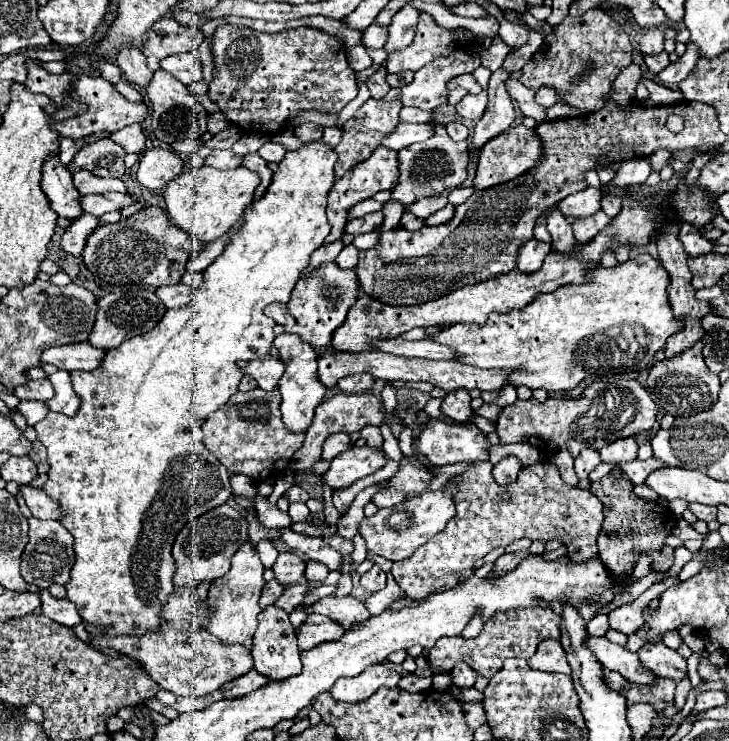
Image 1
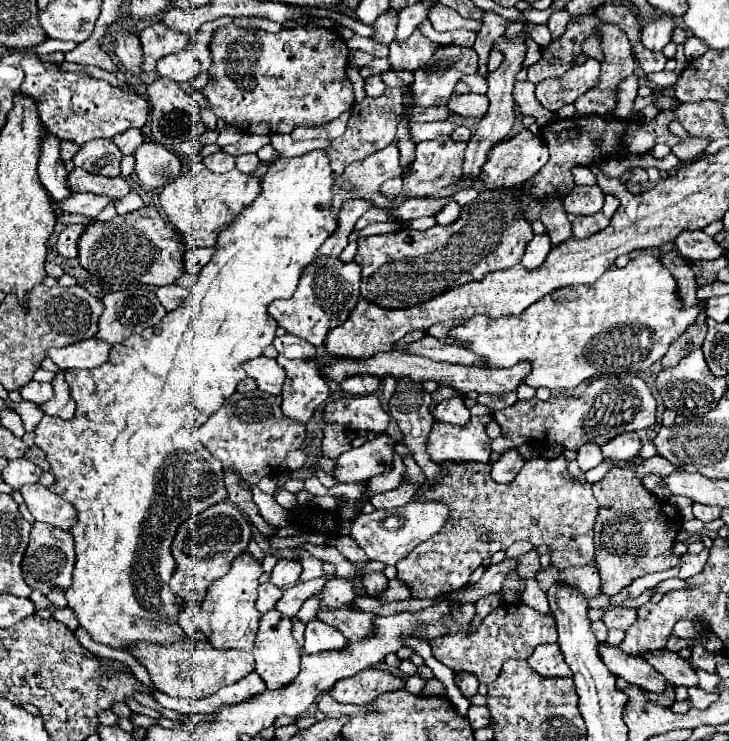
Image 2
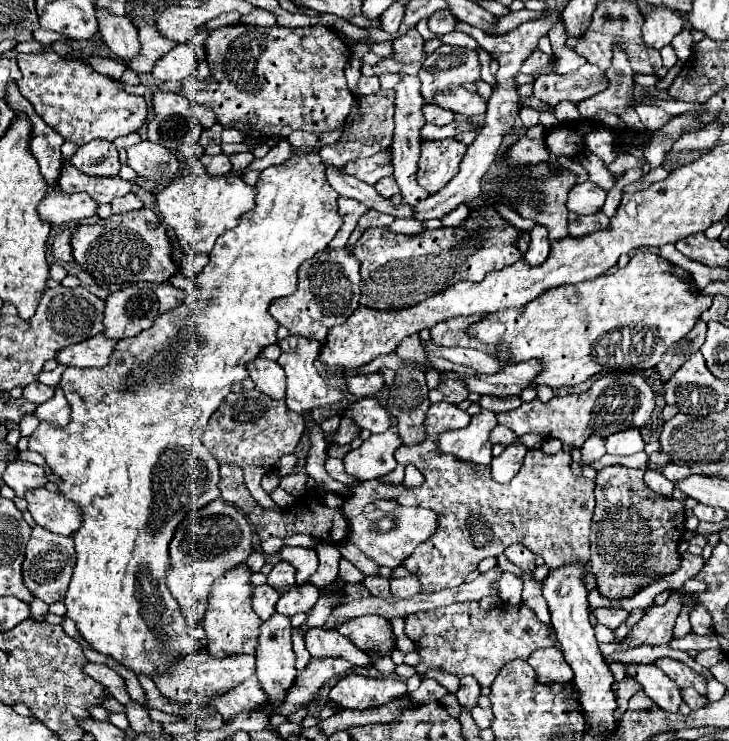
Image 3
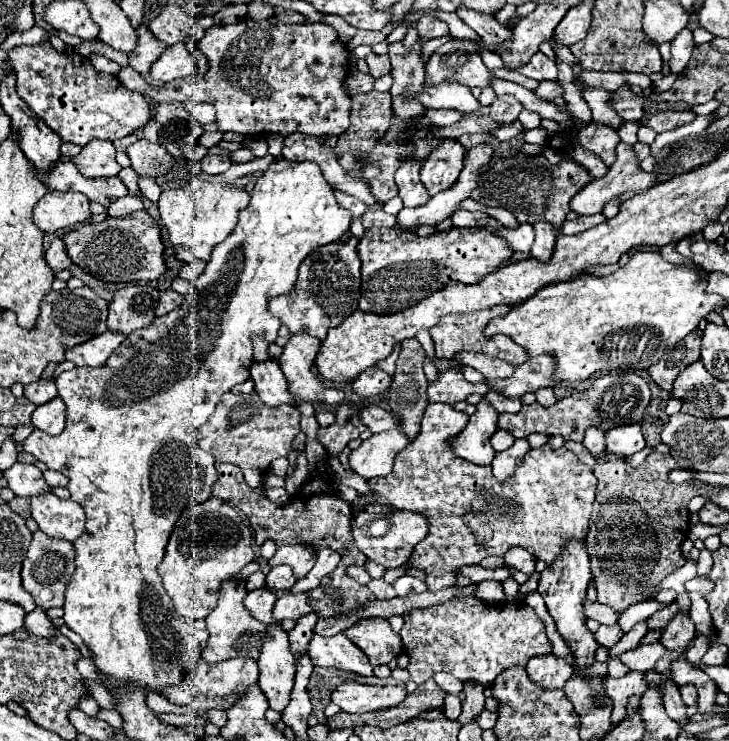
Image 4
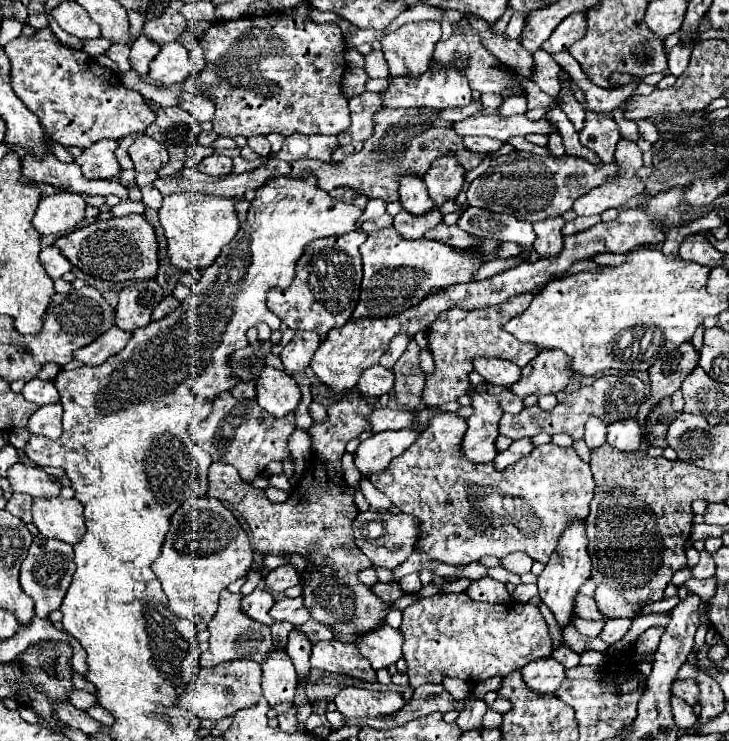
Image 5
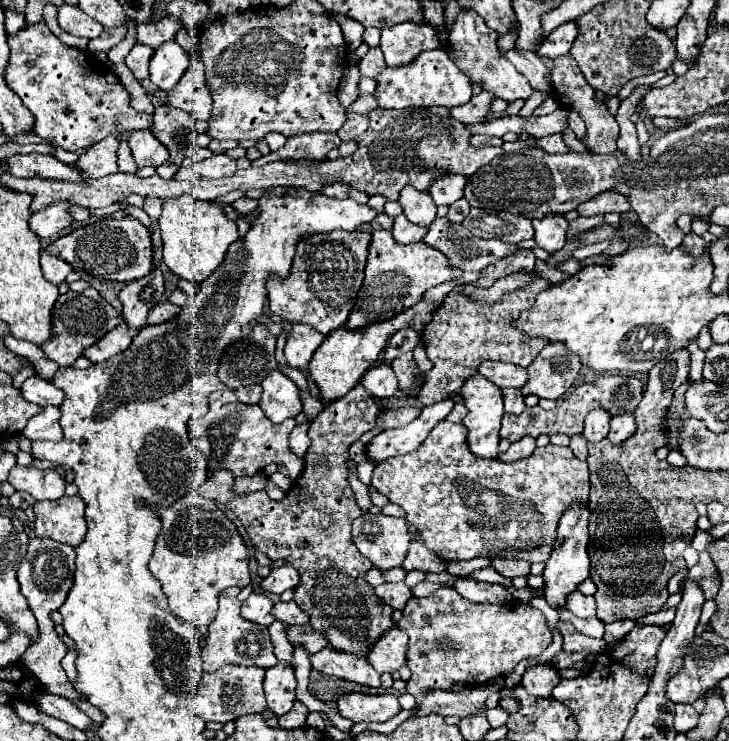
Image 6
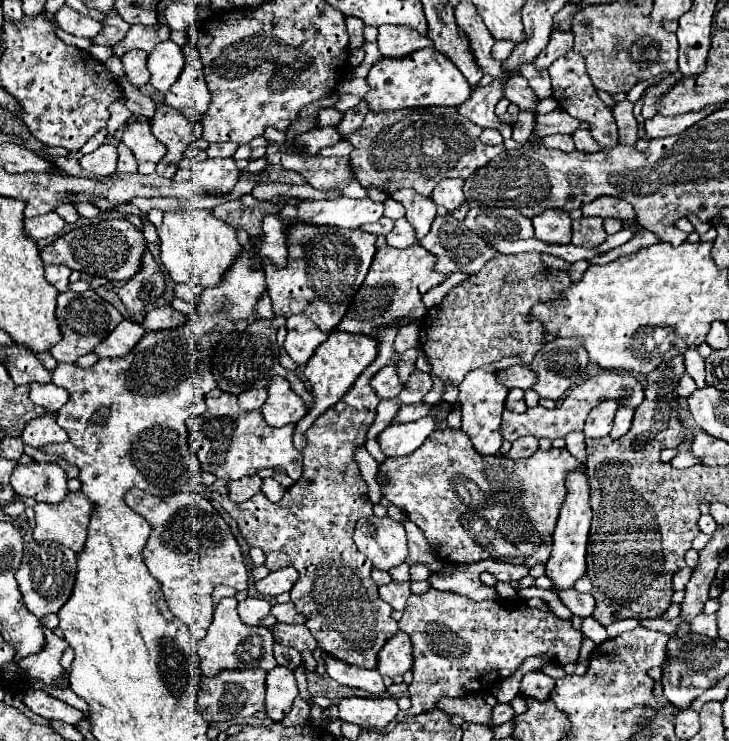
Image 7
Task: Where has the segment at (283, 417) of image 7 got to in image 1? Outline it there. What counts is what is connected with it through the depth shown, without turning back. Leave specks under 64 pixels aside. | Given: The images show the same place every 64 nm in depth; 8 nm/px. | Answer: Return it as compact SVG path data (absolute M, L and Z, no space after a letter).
M272 354L256 358L254 362L238 362L238 368L258 380L258 386L266 392L274 390L278 386L280 376L284 374L284 362Z

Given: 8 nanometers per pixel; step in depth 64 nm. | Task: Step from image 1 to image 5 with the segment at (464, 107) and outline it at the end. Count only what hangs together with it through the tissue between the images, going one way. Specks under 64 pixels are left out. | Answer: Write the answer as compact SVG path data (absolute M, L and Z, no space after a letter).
M438 64L428 66L428 70L420 78L400 78L400 80L390 80L390 86L386 88L384 96L384 106L424 106L424 108L434 108L434 110L444 110L444 108L464 108L472 102L470 86L468 80L454 68L444 68Z

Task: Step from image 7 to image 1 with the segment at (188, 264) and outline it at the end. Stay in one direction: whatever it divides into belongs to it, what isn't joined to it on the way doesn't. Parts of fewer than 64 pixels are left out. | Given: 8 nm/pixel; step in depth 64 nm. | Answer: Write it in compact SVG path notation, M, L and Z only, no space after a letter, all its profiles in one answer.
M200 166L176 176L164 190L166 212L170 220L196 236L202 244L208 244L230 230L244 208L252 202L252 194L260 184L260 176L244 166L234 170L218 170L212 166Z

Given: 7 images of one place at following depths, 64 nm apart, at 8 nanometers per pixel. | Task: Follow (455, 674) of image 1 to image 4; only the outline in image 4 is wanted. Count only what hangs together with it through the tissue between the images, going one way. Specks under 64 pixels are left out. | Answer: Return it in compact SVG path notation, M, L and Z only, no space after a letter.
M466 682L464 684L464 690L458 694L458 698L462 700L462 714L460 714L460 722L464 724L464 720L474 720L476 714L482 712L484 708L484 686L482 684L476 684L476 682Z

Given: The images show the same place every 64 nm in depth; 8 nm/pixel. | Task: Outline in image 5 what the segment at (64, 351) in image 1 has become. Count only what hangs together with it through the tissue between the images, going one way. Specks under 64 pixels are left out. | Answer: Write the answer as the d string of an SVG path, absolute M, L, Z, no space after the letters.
M112 326L108 332L104 332L104 336L98 336L92 344L78 348L74 352L74 360L80 360L86 366L98 366L106 362L112 354L118 354L128 344L130 336L130 332Z

